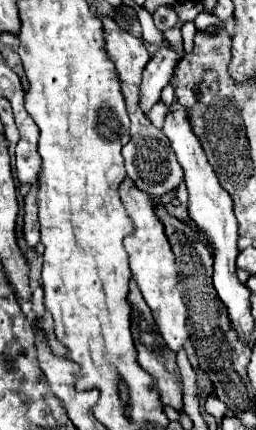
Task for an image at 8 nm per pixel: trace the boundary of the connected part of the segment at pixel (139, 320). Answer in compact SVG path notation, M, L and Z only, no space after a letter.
M131 281L131 293L129 293L129 303L133 307L133 313L131 313L131 331L133 331L133 339L135 339L135 347L137 347L137 361L139 365L151 373L157 383L159 383L159 391L161 391L161 401L163 405L169 405L173 409L177 409L179 413L183 411L183 381L177 373L177 363L175 363L175 355L173 351L167 349L155 321L153 321L153 315L151 315L151 309L147 307L147 303L143 301L141 297L141 291L137 289L135 281Z

